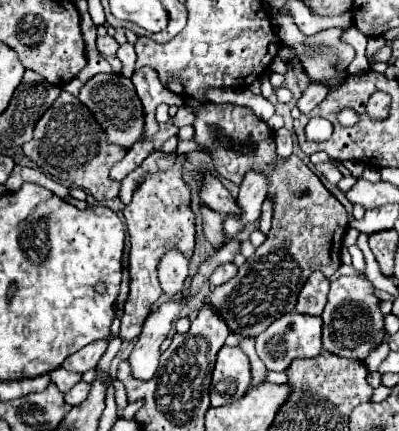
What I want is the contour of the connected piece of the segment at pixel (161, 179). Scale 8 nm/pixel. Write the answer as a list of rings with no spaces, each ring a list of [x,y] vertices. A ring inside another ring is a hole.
[[[178,156],[178,162],[170,170],[148,176],[136,188],[132,202],[124,208],[124,218],[126,218],[132,248],[130,248],[130,296],[124,304],[122,326],[120,326],[122,340],[138,338],[146,314],[150,314],[154,302],[162,294],[156,276],[158,258],[162,258],[166,248],[178,248],[186,254],[186,258],[190,258],[194,250],[194,214],[190,212],[188,206],[190,188],[182,180],[180,166],[182,166],[182,156]]]

